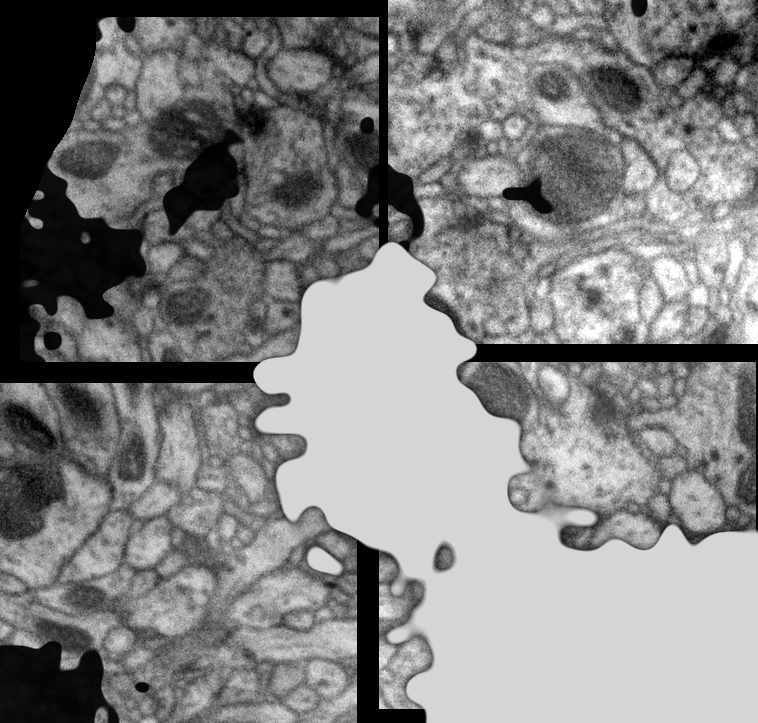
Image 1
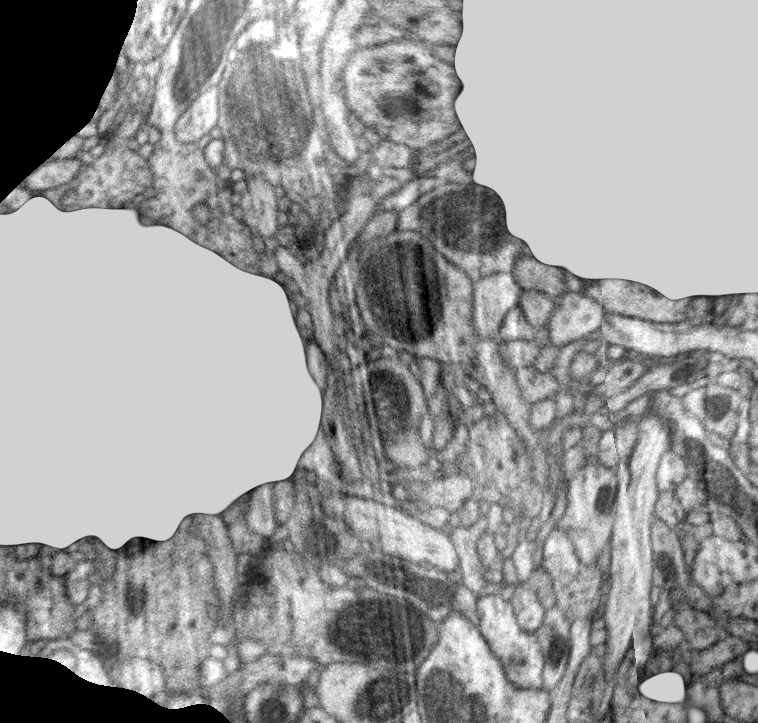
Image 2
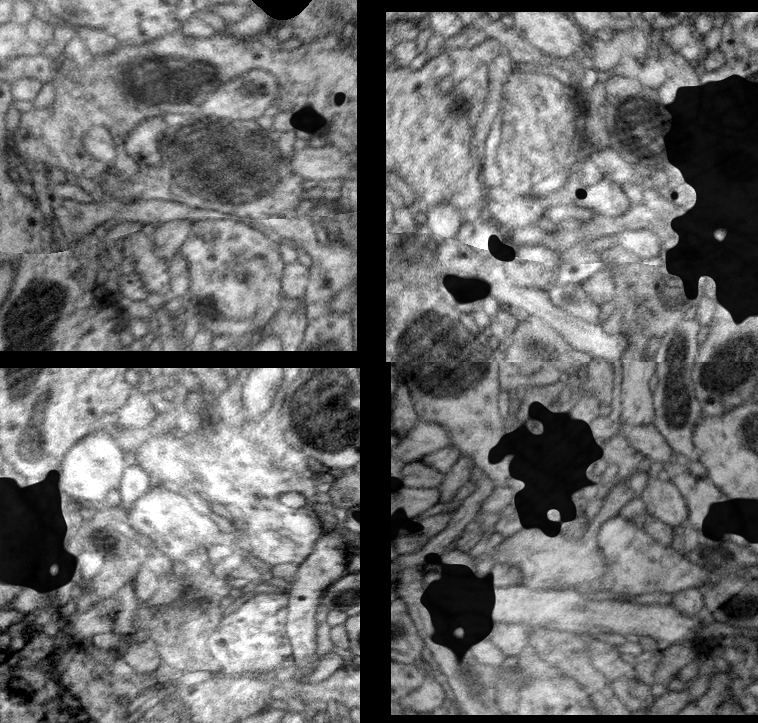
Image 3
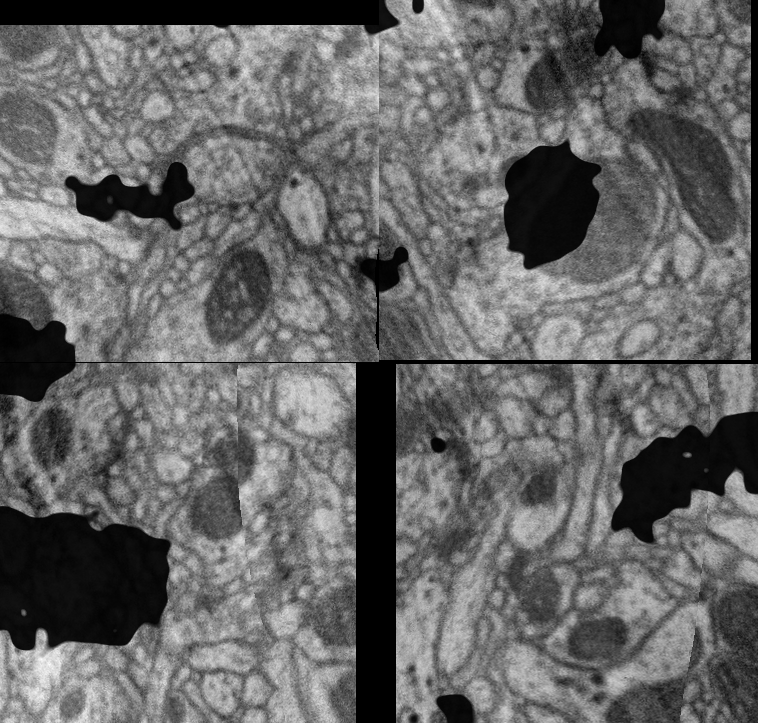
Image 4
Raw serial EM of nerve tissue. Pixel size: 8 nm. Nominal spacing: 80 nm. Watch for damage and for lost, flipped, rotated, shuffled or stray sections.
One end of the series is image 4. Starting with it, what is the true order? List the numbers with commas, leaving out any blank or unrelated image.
4, 2, 3, 1

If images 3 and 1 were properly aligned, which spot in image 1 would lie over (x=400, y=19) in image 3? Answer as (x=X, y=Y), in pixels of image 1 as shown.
(x=432, y=27)

